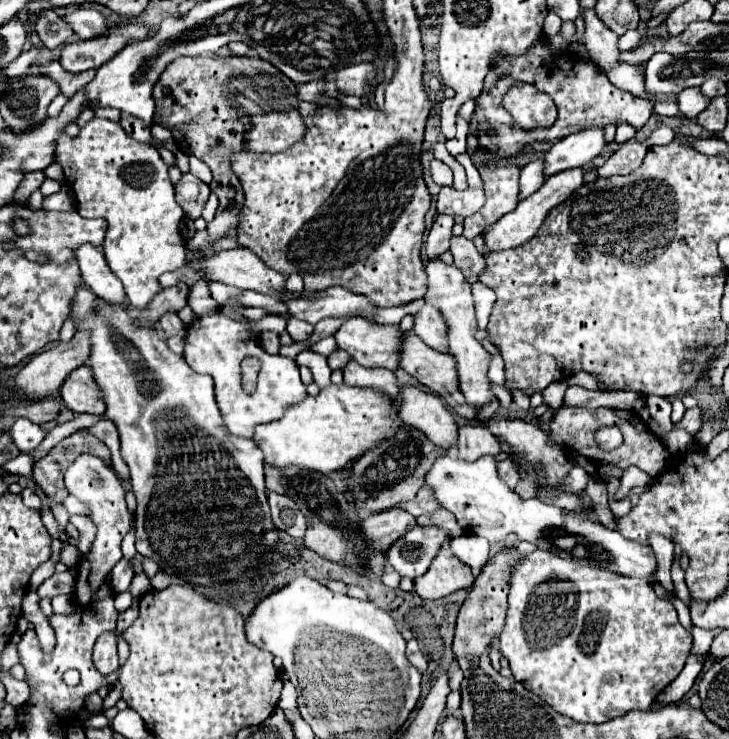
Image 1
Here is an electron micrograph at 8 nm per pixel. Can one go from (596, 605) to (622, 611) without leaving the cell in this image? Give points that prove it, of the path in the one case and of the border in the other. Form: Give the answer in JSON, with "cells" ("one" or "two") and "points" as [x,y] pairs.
{"cells":"one","points":[[609,606]]}

